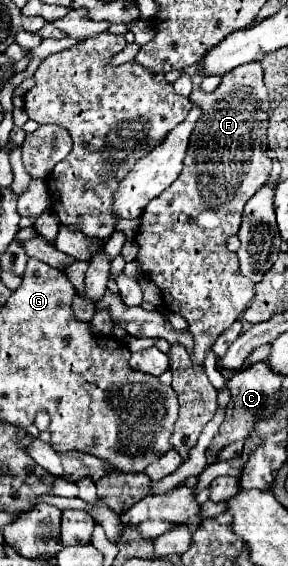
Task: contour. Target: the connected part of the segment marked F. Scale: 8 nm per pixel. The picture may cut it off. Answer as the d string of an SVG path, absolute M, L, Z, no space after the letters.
M249 63L249 65L237 67L237 69L229 71L227 75L223 75L223 81L221 81L221 85L217 87L217 91L213 91L213 93L193 91L193 93L189 95L189 99L191 99L193 103L197 103L197 105L203 109L203 115L199 117L197 129L193 131L193 137L191 137L191 141L189 141L189 149L187 149L187 155L185 155L185 161L183 161L183 171L181 171L181 175L171 183L169 189L165 189L159 197L155 197L153 201L149 201L149 205L147 205L145 211L143 211L141 227L139 227L139 231L137 231L135 243L139 245L137 261L139 261L139 265L141 265L143 273L145 273L145 277L151 279L151 281L161 289L165 307L167 307L169 311L181 315L181 317L185 317L187 323L189 323L187 329L189 329L189 333L193 335L193 341L195 341L193 353L191 353L191 361L193 361L195 365L203 365L203 361L205 361L205 357L207 357L207 351L213 347L215 339L217 339L235 319L239 319L239 315L249 307L249 301L251 301L251 297L253 297L253 283L251 283L247 277L241 275L241 271L239 271L239 259L237 259L235 253L231 253L231 251L227 249L227 239L229 239L231 235L237 235L239 225L241 225L241 215L243 215L245 203L257 193L257 189L269 179L269 173L271 173L271 159L269 159L267 153L265 153L265 151L267 151L267 117L269 117L267 111L269 111L269 93L267 93L267 87L263 85L263 67L261 67L261 63Z

